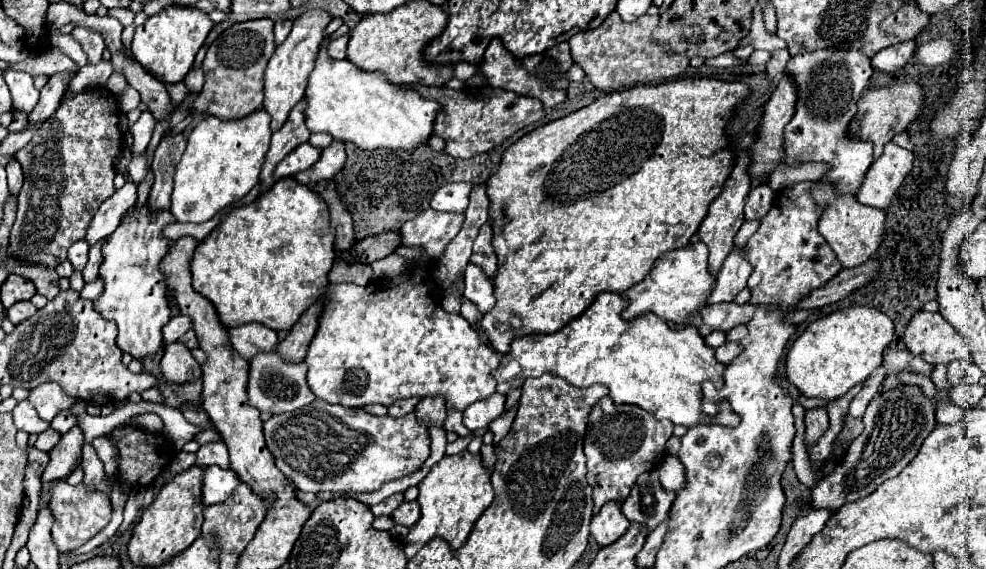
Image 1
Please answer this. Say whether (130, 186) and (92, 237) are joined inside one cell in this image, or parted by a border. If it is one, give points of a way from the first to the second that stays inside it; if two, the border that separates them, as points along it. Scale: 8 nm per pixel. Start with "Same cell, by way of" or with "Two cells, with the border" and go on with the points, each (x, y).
Same cell, by way of (101, 230)

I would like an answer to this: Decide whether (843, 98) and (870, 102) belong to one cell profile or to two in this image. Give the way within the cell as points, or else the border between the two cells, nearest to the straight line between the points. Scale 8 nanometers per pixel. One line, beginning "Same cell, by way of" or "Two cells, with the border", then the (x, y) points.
Two cells, with the border (868, 88), (862, 93), (861, 99), (856, 103), (856, 114), (853, 116), (851, 123), (848, 123), (847, 136), (849, 139)

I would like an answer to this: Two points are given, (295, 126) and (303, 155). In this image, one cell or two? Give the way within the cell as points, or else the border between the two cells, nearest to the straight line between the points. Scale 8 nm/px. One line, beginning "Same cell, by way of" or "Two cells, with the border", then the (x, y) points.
Two cells, with the border (278, 165), (279, 162), (283, 161), (283, 158), (287, 157), (287, 154), (291, 153), (291, 150), (304, 143), (308, 143)

